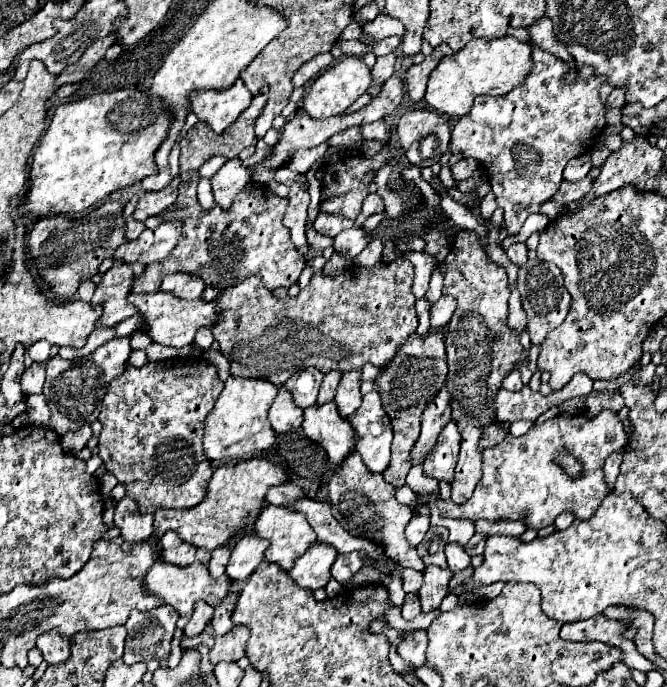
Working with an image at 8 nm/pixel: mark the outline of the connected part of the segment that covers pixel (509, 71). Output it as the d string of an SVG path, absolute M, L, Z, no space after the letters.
M511 36L471 40L463 52L457 52L453 58L443 58L435 72L431 72L425 100L439 114L461 118L471 110L475 96L501 96L521 86L531 72L531 50L531 42L519 42Z

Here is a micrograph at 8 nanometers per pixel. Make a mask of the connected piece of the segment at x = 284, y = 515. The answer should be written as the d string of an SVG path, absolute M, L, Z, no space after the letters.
M275 506L263 508L259 520L255 522L255 534L271 540L265 560L279 564L283 570L293 568L295 560L317 542L313 528L301 512Z

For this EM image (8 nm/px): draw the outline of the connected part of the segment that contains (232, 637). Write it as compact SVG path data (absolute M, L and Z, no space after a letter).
M233 626L227 634L217 636L215 644L209 652L209 660L211 664L229 660L229 662L237 662L245 652L245 642L247 642L247 628L245 626Z

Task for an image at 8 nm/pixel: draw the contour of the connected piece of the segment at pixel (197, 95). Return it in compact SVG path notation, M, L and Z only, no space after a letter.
M237 78L233 86L219 90L197 90L191 94L191 110L199 120L205 120L215 132L223 132L231 122L239 118L251 104L251 92L243 80Z

